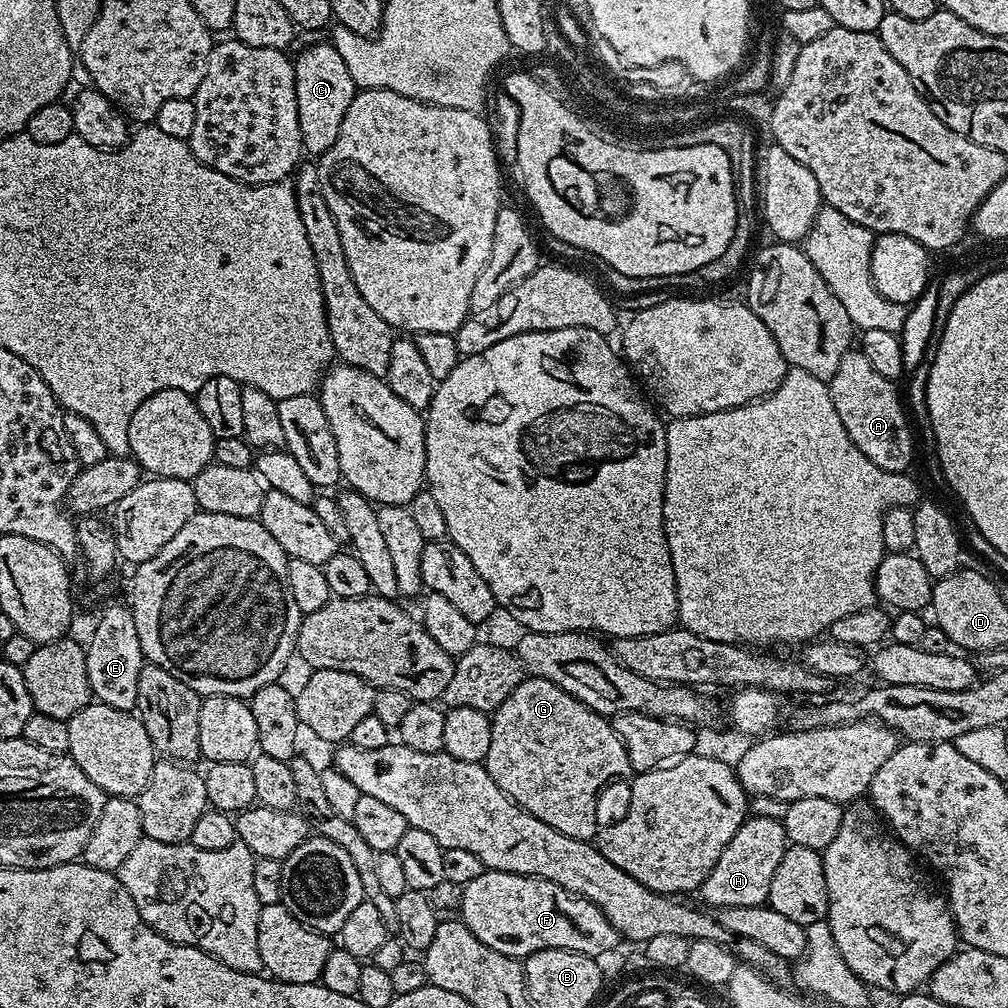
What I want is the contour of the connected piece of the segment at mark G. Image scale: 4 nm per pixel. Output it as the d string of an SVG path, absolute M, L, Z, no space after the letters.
M528 676L518 686L518 690L514 690L514 694L510 694L510 698L506 698L506 702L502 702L502 706L498 706L496 711L491 713L492 729L490 730L490 750L486 750L486 758L483 766L490 774L490 778L494 778L494 782L505 794L513 800L519 811L538 818L538 822L546 822L546 826L550 826L554 830L558 830L558 834L566 834L566 838L578 838L579 840L595 841L598 827L595 820L595 808L598 806L598 798L600 791L610 783L623 781L625 778L633 775L630 766L630 758L626 754L626 746L618 738L618 734L612 729L611 723L599 712L590 710L582 702L578 702L578 698L574 698L570 694L566 694L566 690L562 690L562 686L554 686L554 682L550 682L546 678L538 678L537 676Z

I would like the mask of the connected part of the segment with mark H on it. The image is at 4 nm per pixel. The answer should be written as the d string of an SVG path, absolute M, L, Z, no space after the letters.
M749 815L741 828L734 834L734 838L730 838L730 842L726 842L726 850L722 850L722 858L718 858L718 862L714 862L710 874L698 889L699 895L704 895L705 902L709 904L707 907L712 910L729 908L730 906L749 908L759 904L767 905L770 882L774 882L774 870L778 870L778 862L782 861L783 852L788 846L786 830L781 821Z

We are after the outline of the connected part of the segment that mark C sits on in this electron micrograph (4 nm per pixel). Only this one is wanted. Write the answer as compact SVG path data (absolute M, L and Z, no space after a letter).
M331 42L312 44L300 57L295 57L294 82L304 152L312 155L309 157L319 158L334 146L334 138L338 138L338 132L342 130L342 120L346 118L346 110L350 110L350 102L354 102L358 89L354 78L350 78L350 70L346 70L346 62L342 62L342 54L338 54Z

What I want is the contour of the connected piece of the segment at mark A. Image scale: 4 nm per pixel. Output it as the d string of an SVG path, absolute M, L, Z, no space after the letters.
M853 350L845 354L842 362L838 362L838 370L834 370L834 378L827 381L830 390L830 398L834 398L834 410L838 410L838 418L842 418L842 426L846 426L846 434L874 462L874 466L882 466L882 470L891 472L908 472L912 464L912 428L908 425L908 416L904 413L904 404L900 401L900 392L893 381L882 378L874 366L870 366L870 361L866 359L866 354L859 350Z

